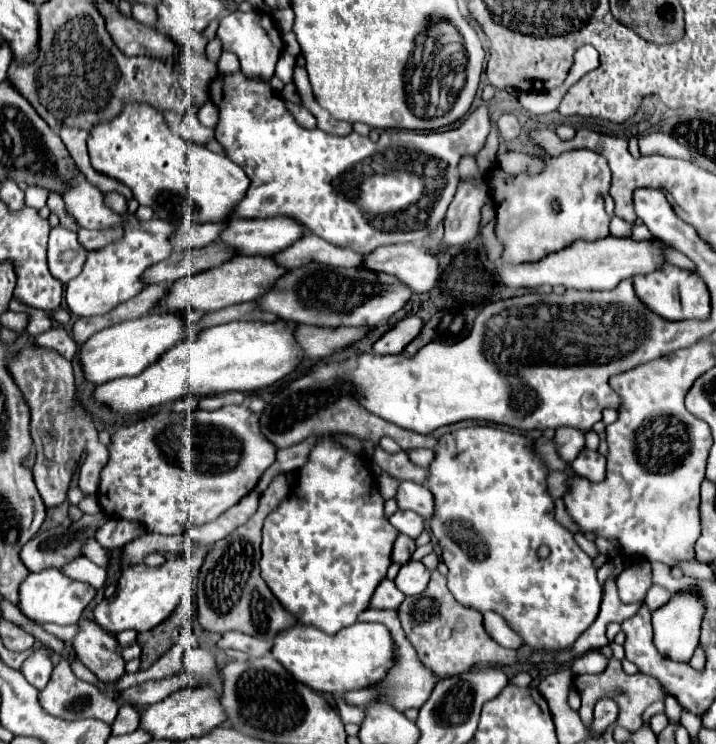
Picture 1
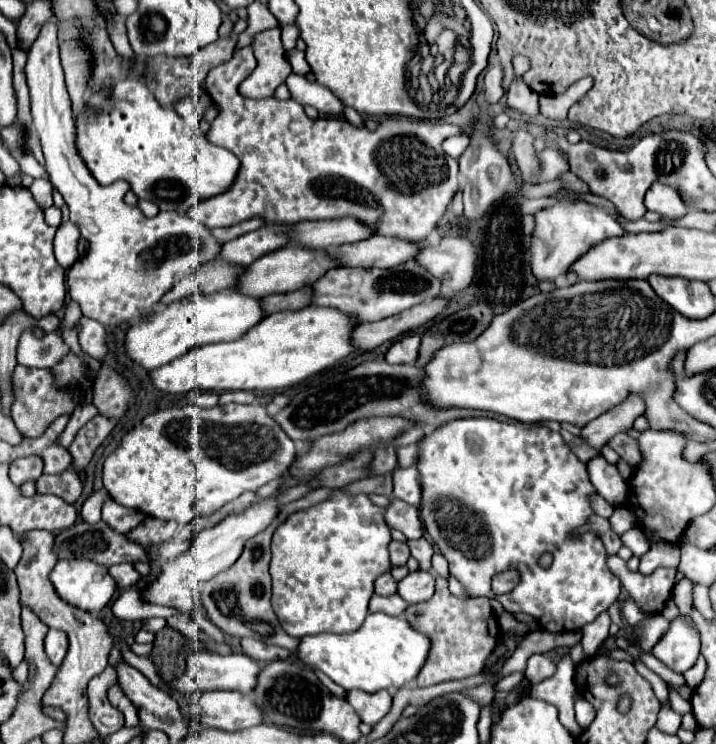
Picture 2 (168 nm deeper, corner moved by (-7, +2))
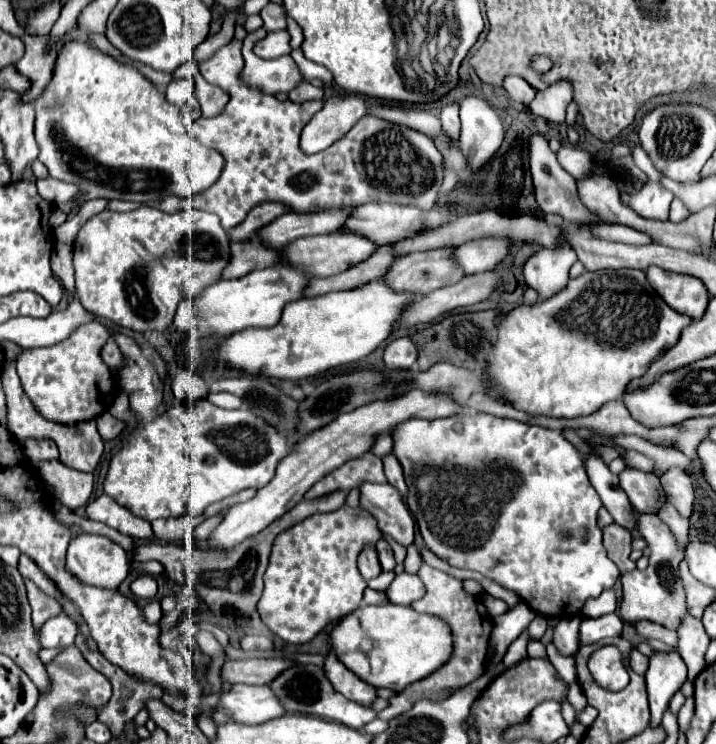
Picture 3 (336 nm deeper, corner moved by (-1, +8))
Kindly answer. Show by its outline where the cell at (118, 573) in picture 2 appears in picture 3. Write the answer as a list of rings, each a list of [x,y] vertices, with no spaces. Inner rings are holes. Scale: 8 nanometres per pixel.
[[[157,560],[155,562],[135,562],[135,564],[131,564],[131,568],[133,570],[139,570],[139,572],[147,572],[147,574],[153,574],[153,576],[159,576],[159,574],[163,574],[165,572],[165,568],[163,568],[163,564],[159,564]]]

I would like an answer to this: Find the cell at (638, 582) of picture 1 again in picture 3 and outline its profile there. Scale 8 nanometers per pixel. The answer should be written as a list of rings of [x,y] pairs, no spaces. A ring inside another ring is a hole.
[[[641,514],[639,520],[649,520],[649,538],[651,538],[651,556],[647,570],[633,570],[621,576],[623,582],[623,600],[619,614],[625,622],[649,620],[661,624],[669,630],[677,630],[687,612],[685,588],[679,578],[679,564],[685,558],[685,548],[681,548],[671,532],[671,528],[659,520],[657,514]]]

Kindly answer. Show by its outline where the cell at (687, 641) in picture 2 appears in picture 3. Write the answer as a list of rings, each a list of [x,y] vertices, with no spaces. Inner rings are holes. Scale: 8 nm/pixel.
[[[657,652],[655,656],[651,656],[645,680],[651,706],[651,728],[657,728],[661,724],[663,712],[669,708],[671,698],[687,680],[687,666],[677,652]]]

